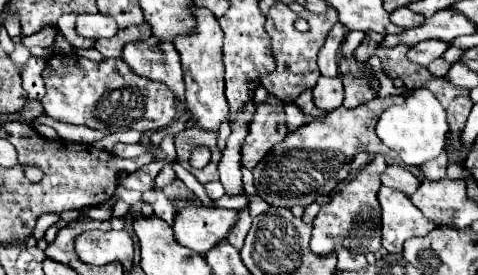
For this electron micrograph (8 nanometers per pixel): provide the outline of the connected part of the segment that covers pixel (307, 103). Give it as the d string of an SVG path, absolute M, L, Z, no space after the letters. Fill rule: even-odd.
M306 89L298 99L296 99L296 105L308 115L308 117L324 117L326 113L320 111L318 107L314 107L314 97L312 97L312 89Z

